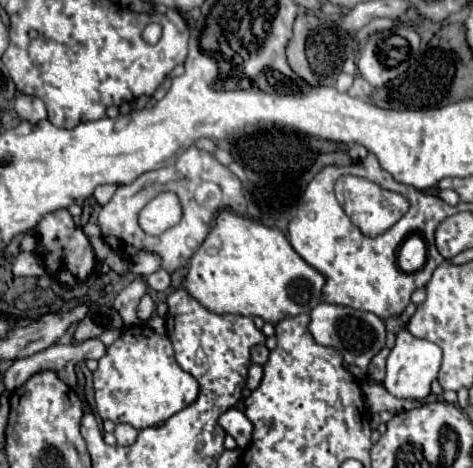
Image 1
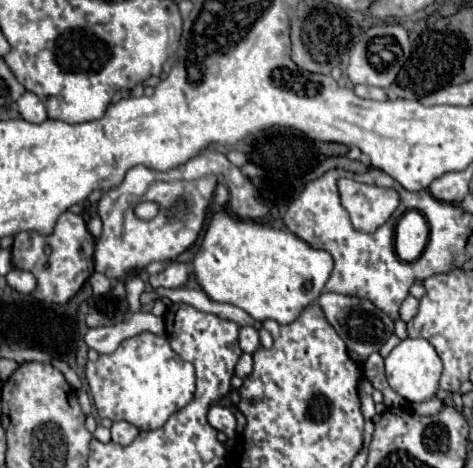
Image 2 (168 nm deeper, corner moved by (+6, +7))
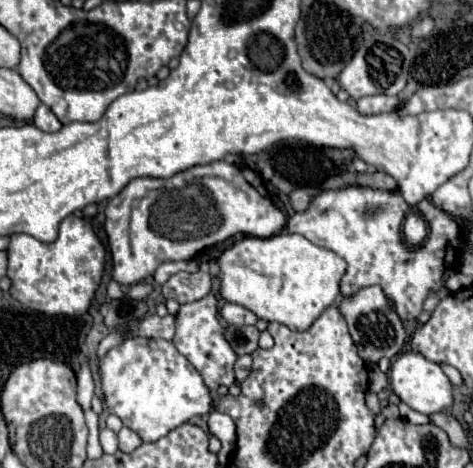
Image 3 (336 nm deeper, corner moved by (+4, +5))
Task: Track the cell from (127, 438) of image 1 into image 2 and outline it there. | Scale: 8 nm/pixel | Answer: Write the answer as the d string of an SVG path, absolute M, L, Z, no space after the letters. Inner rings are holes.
M114 421L112 425L112 441L118 443L118 445L128 445L134 441L134 437L140 433L138 427L126 423L126 421Z

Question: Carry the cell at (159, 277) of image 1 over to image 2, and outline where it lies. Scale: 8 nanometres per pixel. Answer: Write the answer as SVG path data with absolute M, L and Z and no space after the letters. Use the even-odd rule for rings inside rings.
M170 263L164 271L158 275L150 275L150 285L152 287L166 287L166 289L176 289L184 285L188 279L188 269L182 263Z

